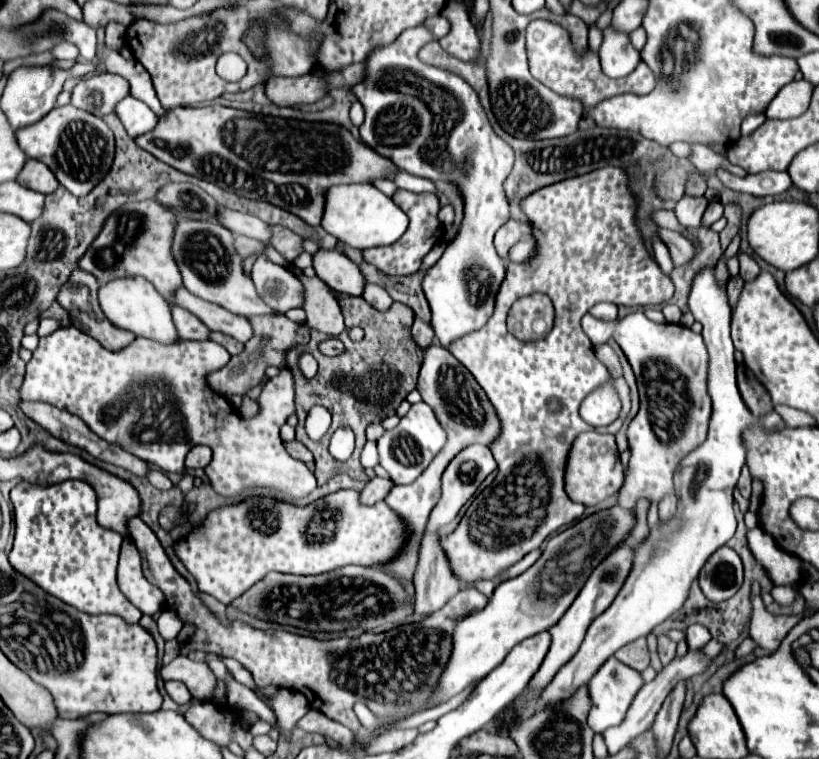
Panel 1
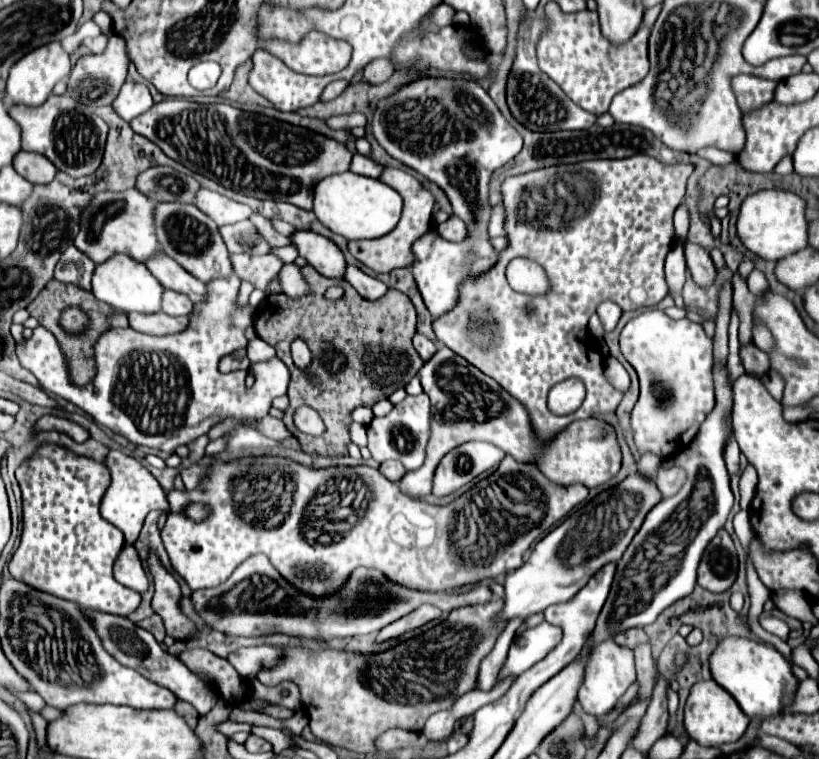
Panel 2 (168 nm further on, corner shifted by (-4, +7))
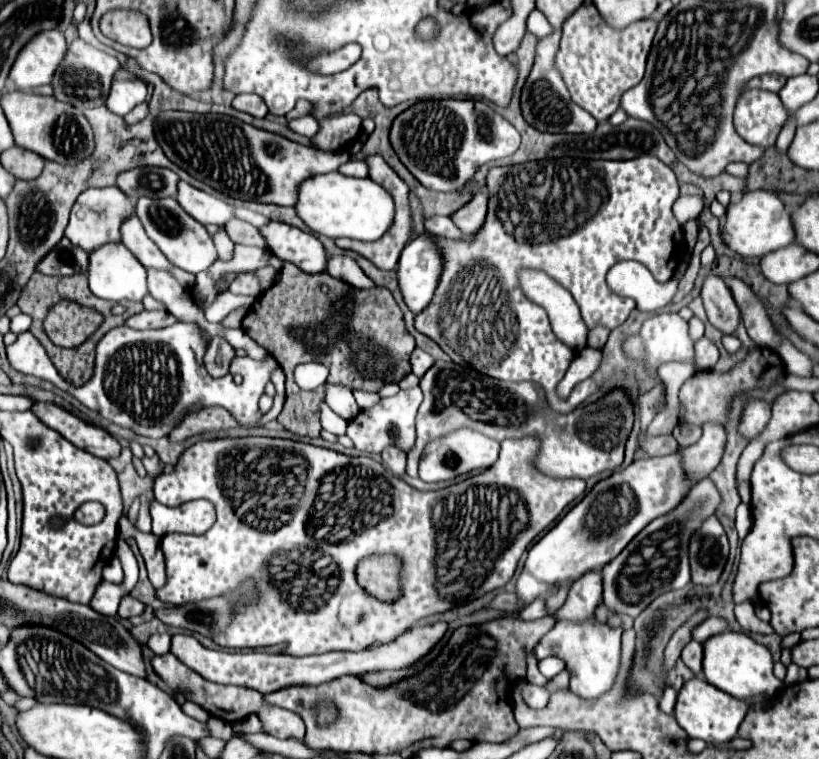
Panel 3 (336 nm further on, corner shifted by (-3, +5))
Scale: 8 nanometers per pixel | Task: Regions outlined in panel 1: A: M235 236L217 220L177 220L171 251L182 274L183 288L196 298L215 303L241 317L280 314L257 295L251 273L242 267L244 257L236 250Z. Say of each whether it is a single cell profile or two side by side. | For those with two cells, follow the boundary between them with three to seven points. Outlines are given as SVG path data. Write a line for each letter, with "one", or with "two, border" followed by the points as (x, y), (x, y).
A: one

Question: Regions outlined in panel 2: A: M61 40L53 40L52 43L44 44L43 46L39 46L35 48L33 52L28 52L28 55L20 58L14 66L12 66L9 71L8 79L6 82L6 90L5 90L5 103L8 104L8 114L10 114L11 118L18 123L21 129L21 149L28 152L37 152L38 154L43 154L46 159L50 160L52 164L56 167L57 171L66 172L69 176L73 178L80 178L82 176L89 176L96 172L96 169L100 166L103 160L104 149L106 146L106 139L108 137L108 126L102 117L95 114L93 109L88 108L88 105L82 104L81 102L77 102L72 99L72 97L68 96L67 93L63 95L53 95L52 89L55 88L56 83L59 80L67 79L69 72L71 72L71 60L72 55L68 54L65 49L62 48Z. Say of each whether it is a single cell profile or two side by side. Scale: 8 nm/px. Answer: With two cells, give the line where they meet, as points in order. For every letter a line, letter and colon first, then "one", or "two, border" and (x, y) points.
A: two, border (52, 95), (38, 106), (8, 105)

